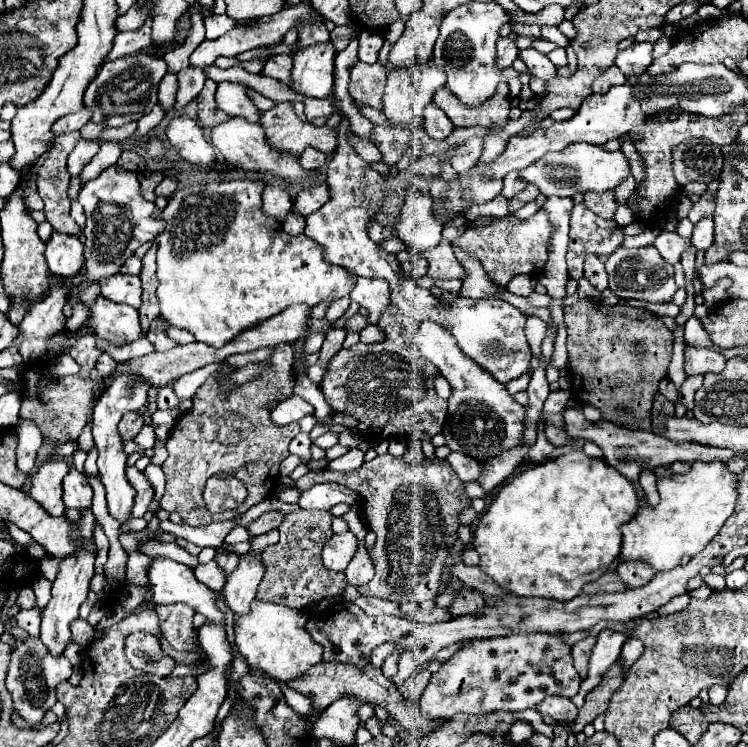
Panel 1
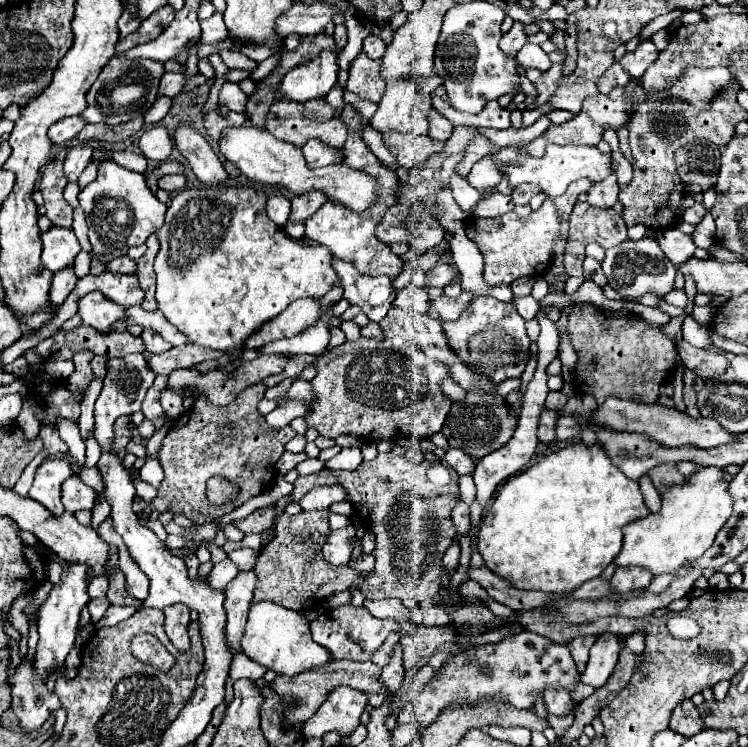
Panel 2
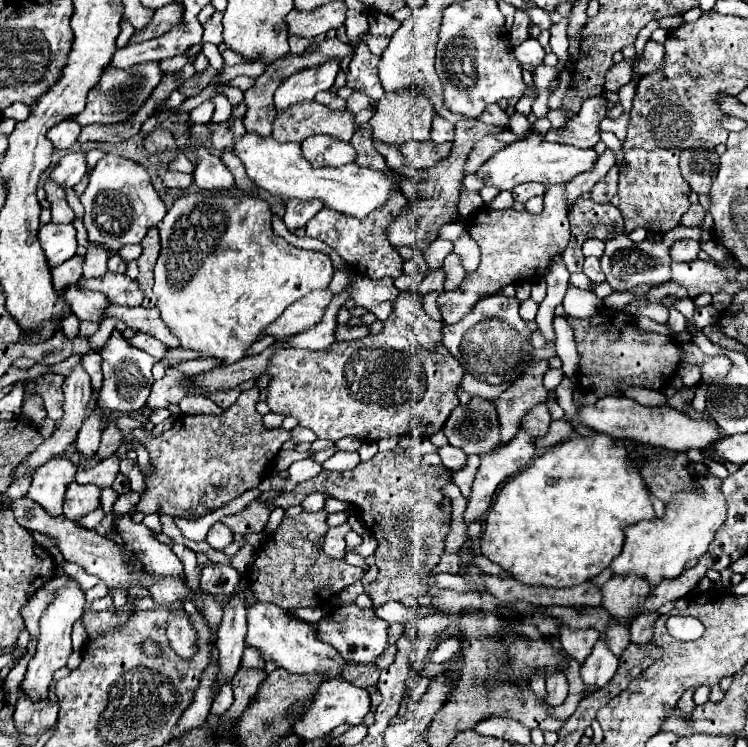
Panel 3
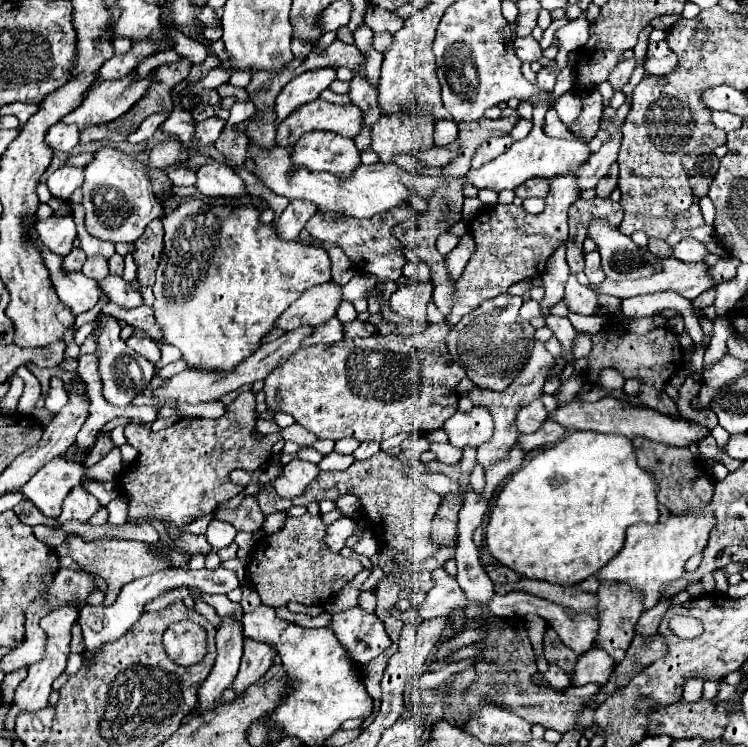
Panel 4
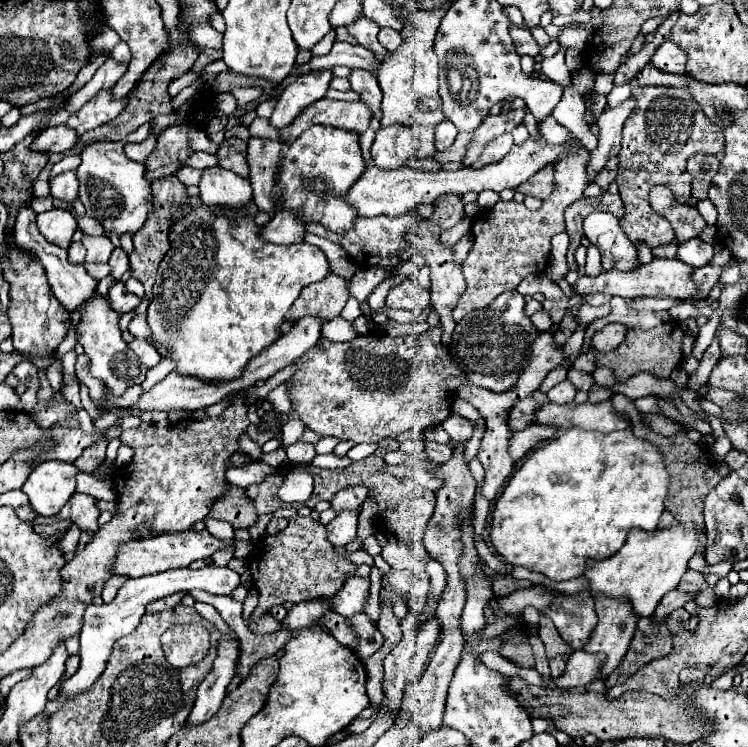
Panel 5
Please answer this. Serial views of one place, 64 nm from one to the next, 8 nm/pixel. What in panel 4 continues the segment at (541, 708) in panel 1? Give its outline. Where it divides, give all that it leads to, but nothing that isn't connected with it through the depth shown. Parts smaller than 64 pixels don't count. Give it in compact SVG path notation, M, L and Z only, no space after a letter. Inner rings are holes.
M550 664L550 668L544 672L544 678L548 680L548 684L552 688L566 688L568 686L566 672L560 666L556 666L556 664Z

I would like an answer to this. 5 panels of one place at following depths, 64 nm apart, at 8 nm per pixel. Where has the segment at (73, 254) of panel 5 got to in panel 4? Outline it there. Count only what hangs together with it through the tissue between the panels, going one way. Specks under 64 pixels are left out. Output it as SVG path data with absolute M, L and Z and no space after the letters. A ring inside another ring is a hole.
M74 246L72 248L72 252L64 258L64 270L68 270L68 272L74 272L74 270L82 270L82 264L84 264L84 260L86 260L86 254L84 254L84 250L80 248L80 246Z

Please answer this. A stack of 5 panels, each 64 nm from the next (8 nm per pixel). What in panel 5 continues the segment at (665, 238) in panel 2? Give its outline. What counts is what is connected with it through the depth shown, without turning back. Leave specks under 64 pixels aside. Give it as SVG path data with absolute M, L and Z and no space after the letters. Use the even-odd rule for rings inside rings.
M692 238L692 240L688 240L688 242L684 242L684 244L678 246L678 258L684 264L690 264L694 268L710 264L712 256L714 256L714 246L706 244L700 238Z

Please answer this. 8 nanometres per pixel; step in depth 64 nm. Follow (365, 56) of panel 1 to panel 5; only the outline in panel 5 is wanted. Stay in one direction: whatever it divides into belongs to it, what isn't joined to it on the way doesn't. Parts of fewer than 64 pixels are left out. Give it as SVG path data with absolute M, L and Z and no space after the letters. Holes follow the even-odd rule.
M382 28L380 34L378 34L378 40L380 40L380 44L382 44L388 52L394 52L394 50L402 44L400 30L394 30L394 28Z

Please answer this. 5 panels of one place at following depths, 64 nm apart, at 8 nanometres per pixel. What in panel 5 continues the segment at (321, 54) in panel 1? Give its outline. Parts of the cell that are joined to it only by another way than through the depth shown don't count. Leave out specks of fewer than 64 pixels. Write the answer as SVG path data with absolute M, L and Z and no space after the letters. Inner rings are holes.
M322 70L322 72L310 72L298 76L296 82L292 82L280 96L274 114L270 116L270 124L278 130L286 128L300 116L304 108L308 108L312 102L320 100L326 96L328 84L332 80L332 70Z

